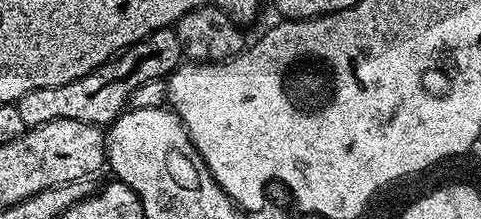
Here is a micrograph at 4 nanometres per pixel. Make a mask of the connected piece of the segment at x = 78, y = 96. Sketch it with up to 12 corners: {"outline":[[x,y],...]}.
{"outline":[[159,28],[65,86],[17,102],[27,129],[61,118],[110,126],[137,86],[183,59]]}

